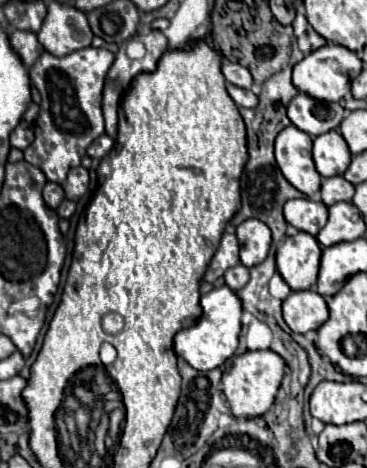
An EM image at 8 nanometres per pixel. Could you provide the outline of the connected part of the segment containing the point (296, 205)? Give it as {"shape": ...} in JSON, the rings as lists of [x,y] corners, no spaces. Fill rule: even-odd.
{"shape":[[[300,198],[300,200],[288,200],[284,204],[284,218],[294,228],[308,232],[316,236],[328,218],[328,208],[322,202]]]}

